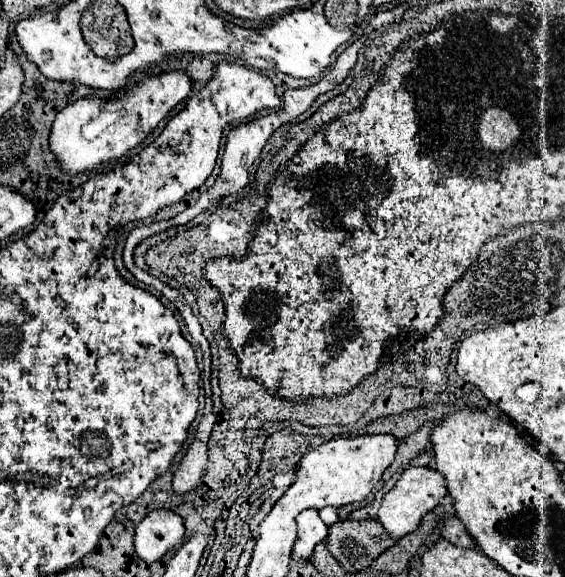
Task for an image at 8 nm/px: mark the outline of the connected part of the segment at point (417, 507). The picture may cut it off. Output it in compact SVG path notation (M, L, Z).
M408 467L402 473L402 477L398 479L398 483L394 485L394 489L390 489L384 495L382 505L378 509L378 521L384 525L384 529L388 531L390 537L402 539L420 527L422 517L428 511L432 511L446 493L448 491L446 491L444 477L438 471L434 471L430 467Z

